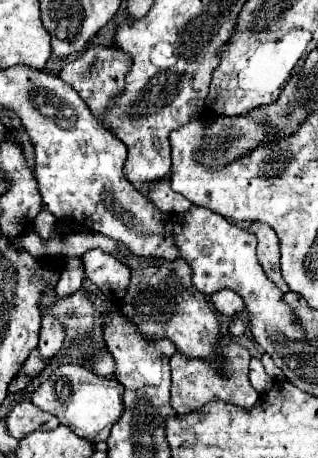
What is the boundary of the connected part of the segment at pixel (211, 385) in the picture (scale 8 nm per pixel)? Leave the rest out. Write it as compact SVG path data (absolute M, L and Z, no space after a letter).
M223 336L223 356L227 356L227 360L231 360L231 376L215 376L215 372L211 372L211 368L207 368L207 364L203 364L203 360L187 360L185 356L179 356L179 352L175 352L171 356L171 374L173 374L173 386L171 386L171 406L175 408L177 416L187 416L191 412L201 410L205 404L213 402L213 400L223 400L227 404L235 404L241 406L245 410L253 408L259 400L259 394L255 392L255 388L251 386L247 374L249 374L249 352L245 348L241 348L239 344L231 342L229 336Z

